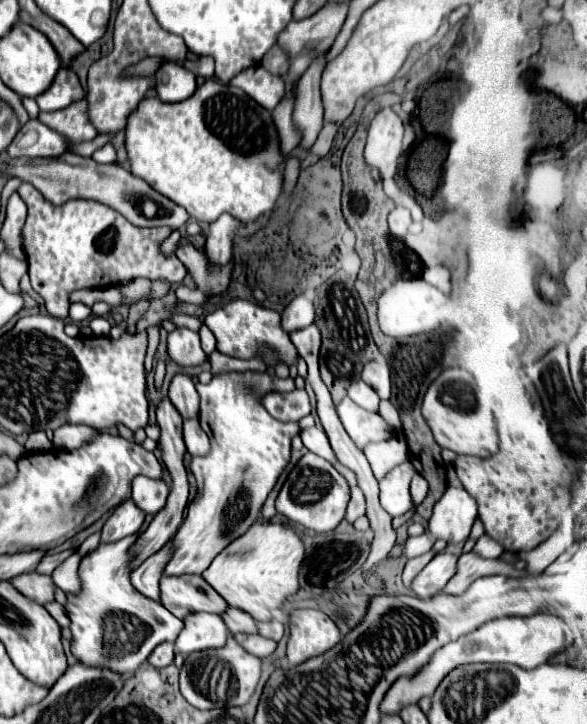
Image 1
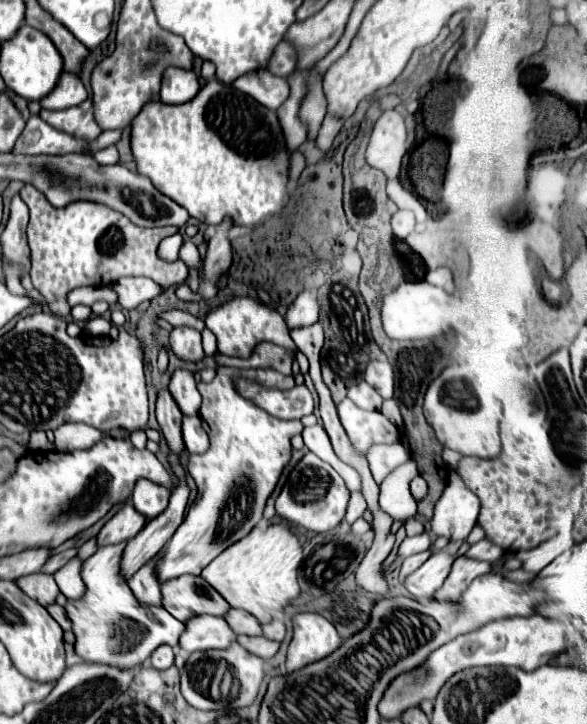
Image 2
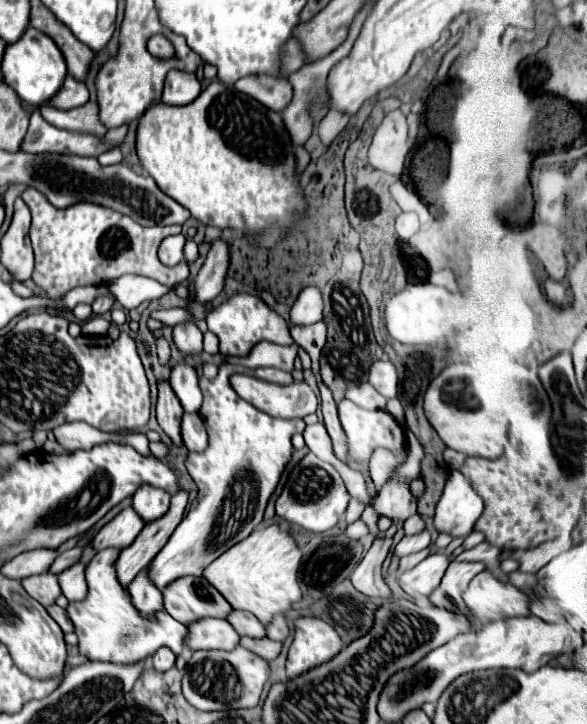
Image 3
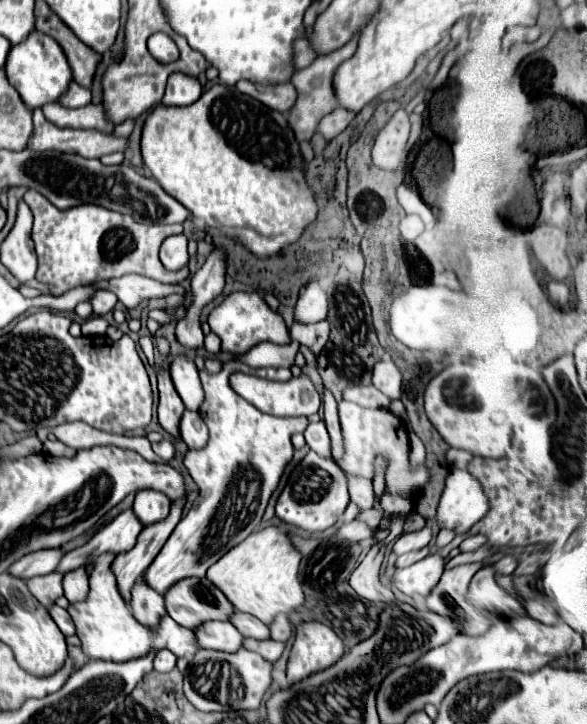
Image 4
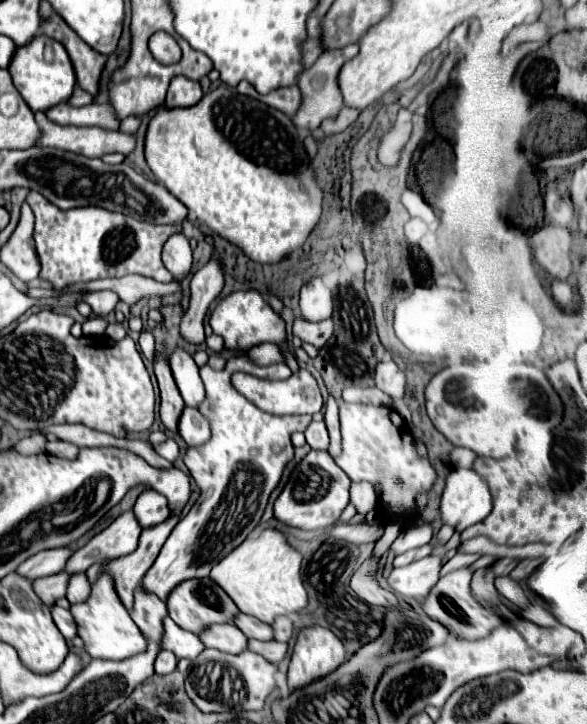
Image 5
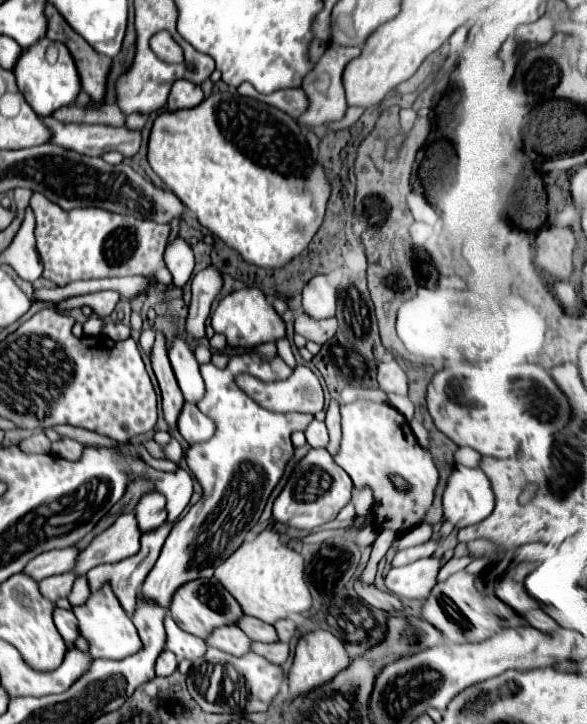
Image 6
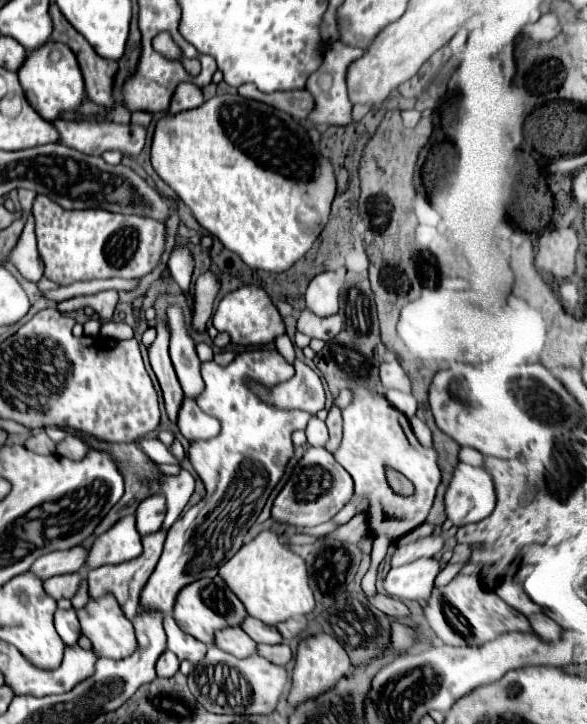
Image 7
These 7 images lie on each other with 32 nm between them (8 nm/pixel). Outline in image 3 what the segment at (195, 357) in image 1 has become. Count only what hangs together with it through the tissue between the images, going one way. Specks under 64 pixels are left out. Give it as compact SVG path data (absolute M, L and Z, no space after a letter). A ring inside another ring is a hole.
M178 324L172 330L172 344L186 356L200 356L202 332L194 324Z

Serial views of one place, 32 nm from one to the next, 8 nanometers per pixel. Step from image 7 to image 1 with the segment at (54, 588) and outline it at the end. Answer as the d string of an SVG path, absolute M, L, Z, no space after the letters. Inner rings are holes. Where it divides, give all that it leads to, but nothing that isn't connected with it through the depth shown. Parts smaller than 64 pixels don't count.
M26 572L24 576L16 576L8 580L20 594L24 594L28 600L44 606L54 600L54 582L50 576L38 574L38 572Z

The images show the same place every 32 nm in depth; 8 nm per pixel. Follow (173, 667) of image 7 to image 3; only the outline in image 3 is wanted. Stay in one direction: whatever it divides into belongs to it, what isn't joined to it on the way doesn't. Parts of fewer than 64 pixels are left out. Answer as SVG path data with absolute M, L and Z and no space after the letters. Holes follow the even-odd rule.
M160 648L160 650L156 650L152 654L152 666L156 670L160 670L160 672L170 670L174 666L174 660L176 660L176 656L174 656L174 652L170 648Z

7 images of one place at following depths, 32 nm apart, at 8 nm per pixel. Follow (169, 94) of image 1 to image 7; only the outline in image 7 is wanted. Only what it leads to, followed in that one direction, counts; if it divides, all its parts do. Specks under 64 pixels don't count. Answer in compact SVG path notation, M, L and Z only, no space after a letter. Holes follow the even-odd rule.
M178 84L168 112L178 114L182 110L192 110L192 108L198 108L202 102L204 102L202 90L196 88L196 84Z

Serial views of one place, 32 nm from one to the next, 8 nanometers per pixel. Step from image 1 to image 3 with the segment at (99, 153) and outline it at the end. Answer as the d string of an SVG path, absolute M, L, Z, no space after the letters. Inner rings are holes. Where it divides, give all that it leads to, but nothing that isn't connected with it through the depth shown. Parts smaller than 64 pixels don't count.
M110 148L110 150L102 152L96 160L98 160L100 164L104 164L104 166L108 166L108 164L120 164L120 162L122 162L122 154L120 154L118 148Z

